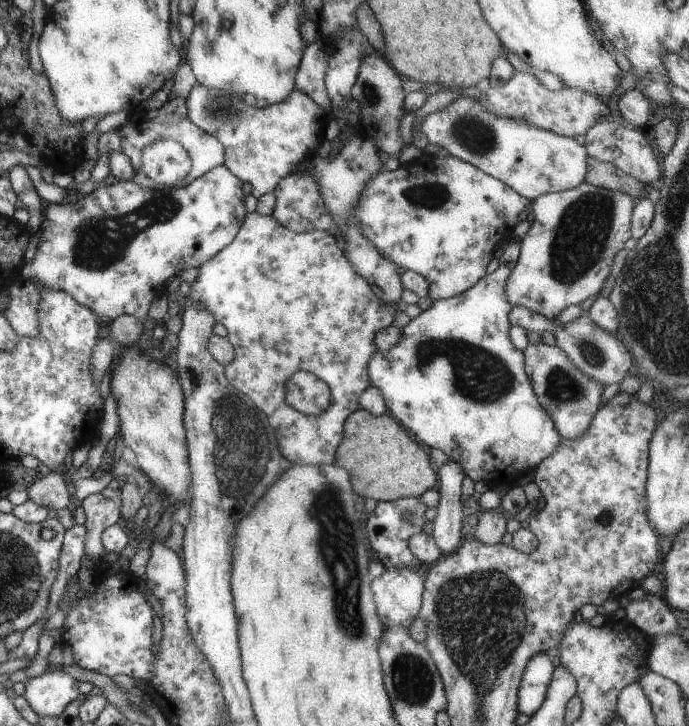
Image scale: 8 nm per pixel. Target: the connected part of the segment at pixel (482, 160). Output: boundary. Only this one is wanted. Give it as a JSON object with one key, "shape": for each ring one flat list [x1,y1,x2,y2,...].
{"shape":[[459,96,442,110,427,114,423,118,419,130,429,144,445,148,449,155,504,182,509,188,513,188,517,194,528,198,530,201,542,194,571,190,584,181,587,170,585,162,587,162,588,154,583,145,571,137,559,136,543,130,535,124,493,116,475,98]]}

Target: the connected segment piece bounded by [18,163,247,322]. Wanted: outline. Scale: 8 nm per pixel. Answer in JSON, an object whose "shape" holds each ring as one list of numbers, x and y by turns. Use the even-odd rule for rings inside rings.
{"shape":[[224,163,210,168,207,172,201,174,190,181,183,187,167,187,159,188,158,190,149,190,143,186,137,186,131,181,117,181,111,185,100,185,99,188,91,193,82,196,81,200,73,204,46,204,45,210,40,217,40,221,34,225,39,231,35,252,30,262,21,265,18,277,23,280,33,280,37,286,49,288,49,290,61,290,65,294,69,294,79,306,85,306,91,310,95,316,110,322,115,320,121,314,129,314,138,320,143,320,147,316,147,310,154,298,159,298,164,294,165,282,171,276,178,276,180,272,187,268,193,268,205,264,209,258,215,256,221,248,233,242,235,234,239,230,243,222,245,212,245,204,243,202,243,190,241,190,241,180,235,178]]}

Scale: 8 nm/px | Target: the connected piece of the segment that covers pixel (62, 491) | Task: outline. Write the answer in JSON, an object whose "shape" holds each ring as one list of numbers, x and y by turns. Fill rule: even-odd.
{"shape":[[50,471,43,479,35,480,26,494,37,506,59,512,69,505,72,490,64,471]]}

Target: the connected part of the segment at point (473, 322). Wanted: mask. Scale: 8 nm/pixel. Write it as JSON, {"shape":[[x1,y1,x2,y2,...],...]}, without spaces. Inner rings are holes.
{"shape":[[510,235,509,240,503,243,502,255,498,258,498,266,490,274,484,274,470,286,467,290,461,292,457,296,452,296,446,299,433,300,432,305,424,311,421,311,418,316,412,318,401,327,401,338,397,340,395,346,390,346,388,351,375,351,371,360,367,363,367,376,369,376,369,384,383,394,383,402,388,406,388,413,396,419,409,434,426,449,435,448,441,450,448,460,453,460,463,468,465,477,471,478,473,482,481,480,488,485,510,485,516,483,519,476,524,475,528,471,533,471,534,468,545,460,559,442,559,433,555,430,554,424,551,422,549,415,541,408,537,397,533,392,531,382,524,371,524,357,522,351,515,348,509,340,509,320,508,312,511,310,512,305,505,296,505,279,511,270,513,270,514,262,519,252,520,240,515,236]]}

